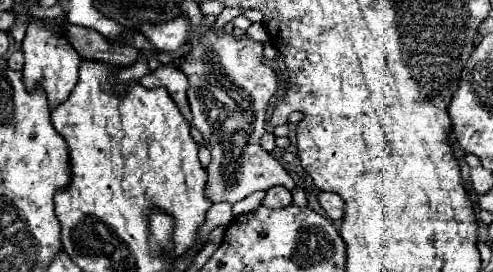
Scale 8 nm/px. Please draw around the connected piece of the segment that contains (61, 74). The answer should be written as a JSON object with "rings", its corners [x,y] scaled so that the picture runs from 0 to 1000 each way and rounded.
{"rings":[[[81,77],[61,85],[53,136],[49,136],[49,158],[45,158],[45,195],[49,195],[45,283],[49,283],[53,327],[57,335],[85,327],[93,342],[101,401],[122,386],[130,364],[138,364],[138,349],[146,342],[146,327],[154,313],[166,217],[150,188],[150,173],[134,151],[134,136],[126,129],[126,107],[118,92],[81,85]]]}

